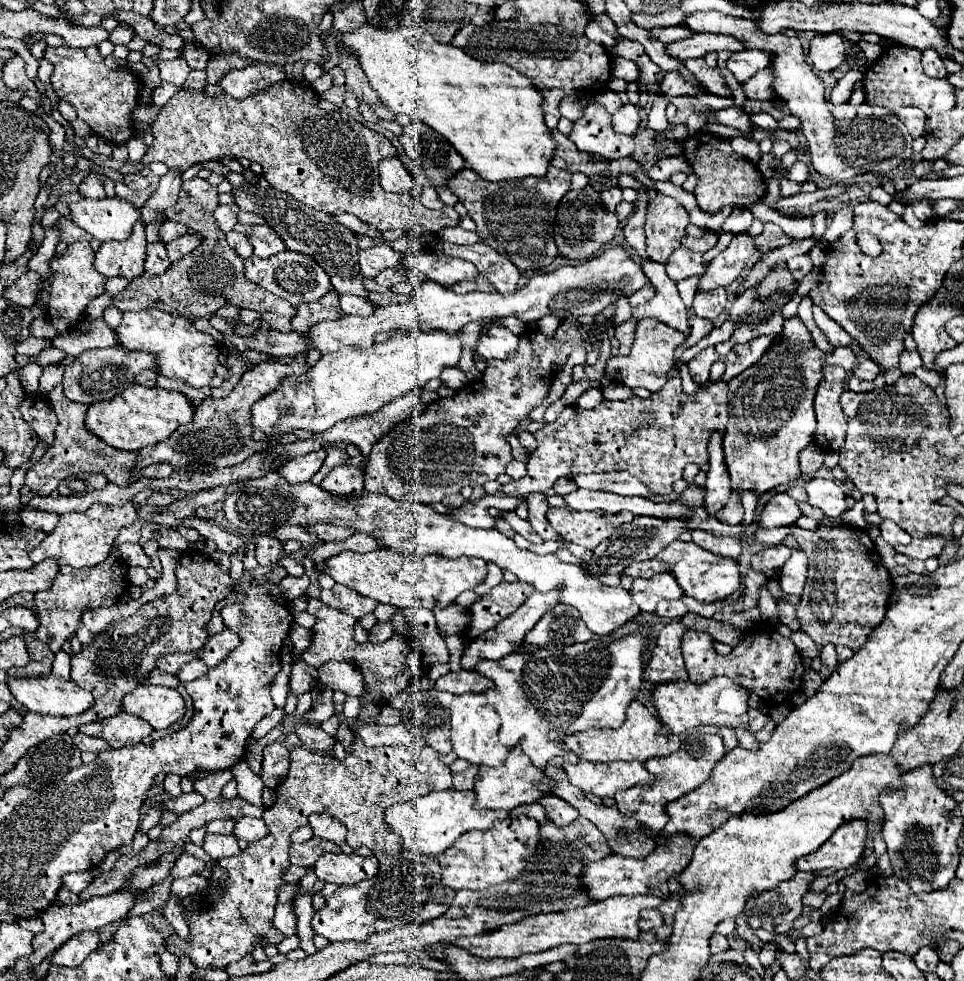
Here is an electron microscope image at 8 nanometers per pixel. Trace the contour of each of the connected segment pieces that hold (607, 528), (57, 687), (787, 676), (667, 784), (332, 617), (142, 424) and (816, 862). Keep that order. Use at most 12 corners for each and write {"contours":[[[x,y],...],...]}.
{"contours":[[[548,509],[546,519],[564,541],[594,549],[630,511]],[[6,677],[14,699],[42,715],[78,715],[94,699],[70,679]],[[772,625],[750,629],[728,655],[688,631],[688,677],[724,675],[760,699],[802,689],[802,657]],[[720,735],[644,761],[648,785],[616,793],[618,811],[650,839],[666,803],[700,787],[724,757]],[[320,599],[312,667],[346,659],[362,671],[360,721],[421,675],[420,644],[392,635],[380,645],[354,641],[354,617]],[[134,383],[90,405],[86,429],[140,451],[190,423],[182,393]],[[844,823],[828,843],[796,861],[798,871],[848,869],[864,853],[868,827]]]}

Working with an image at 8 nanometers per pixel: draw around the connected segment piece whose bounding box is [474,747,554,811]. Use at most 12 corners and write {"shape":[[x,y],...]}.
{"shape":[[520,747],[480,767],[478,809],[514,809],[542,797],[548,779]]}

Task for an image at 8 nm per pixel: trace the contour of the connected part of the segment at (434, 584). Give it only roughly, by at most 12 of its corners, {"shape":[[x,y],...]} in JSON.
{"shape":[[342,551],[320,571],[394,607],[446,607],[484,559]]}

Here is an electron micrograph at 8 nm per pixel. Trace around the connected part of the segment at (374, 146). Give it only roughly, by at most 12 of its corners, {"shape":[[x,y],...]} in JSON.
{"shape":[[286,79],[250,99],[178,91],[144,165],[244,157],[300,203],[378,233],[456,227],[386,193],[396,147]]}

